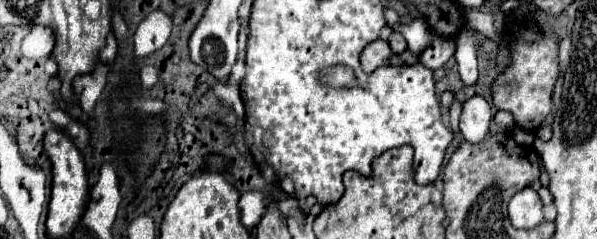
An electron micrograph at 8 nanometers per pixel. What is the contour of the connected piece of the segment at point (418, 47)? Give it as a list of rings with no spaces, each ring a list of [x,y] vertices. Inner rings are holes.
[[[416,19],[412,23],[396,23],[392,29],[404,35],[404,39],[408,41],[408,49],[416,55],[420,55],[432,41],[432,33],[424,19]]]

